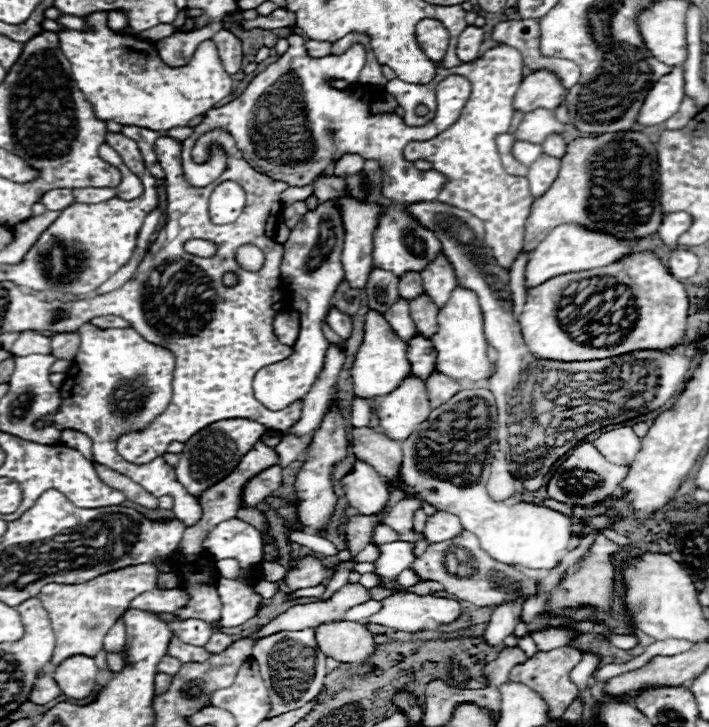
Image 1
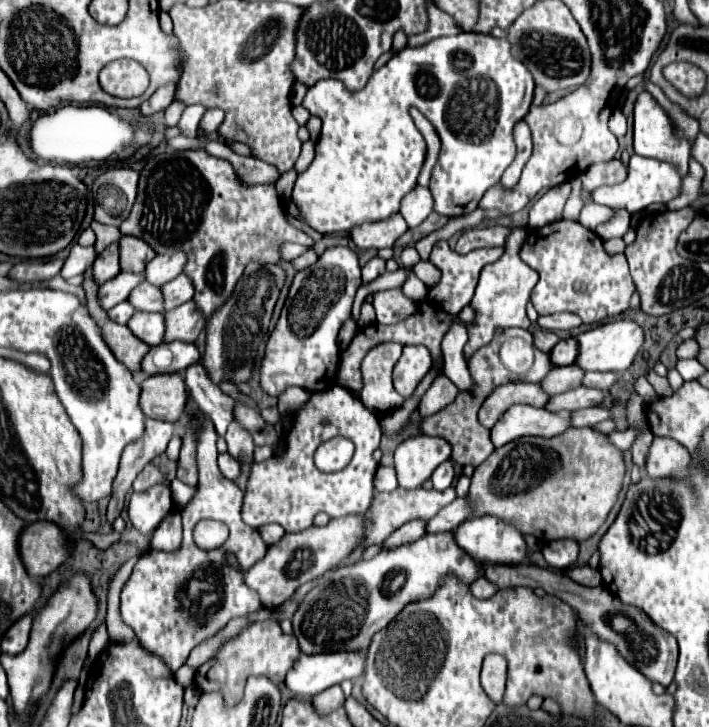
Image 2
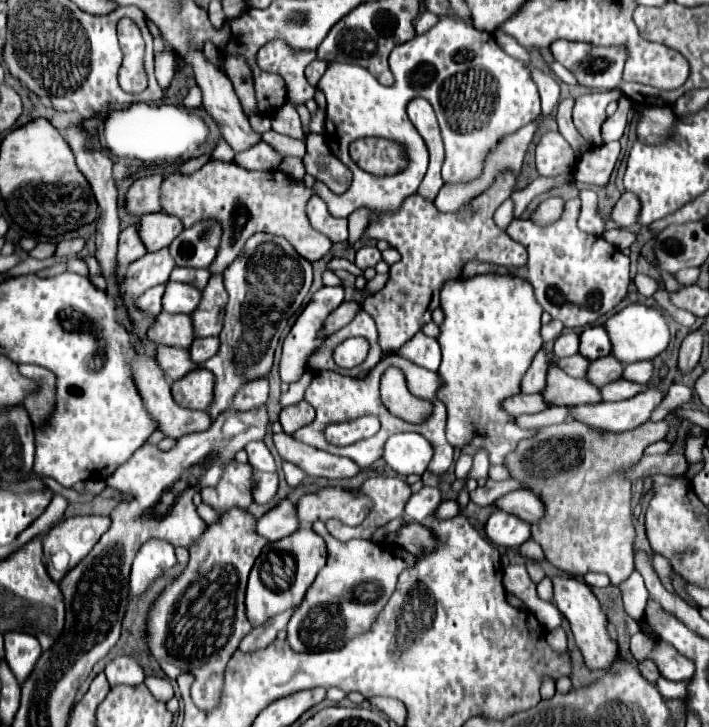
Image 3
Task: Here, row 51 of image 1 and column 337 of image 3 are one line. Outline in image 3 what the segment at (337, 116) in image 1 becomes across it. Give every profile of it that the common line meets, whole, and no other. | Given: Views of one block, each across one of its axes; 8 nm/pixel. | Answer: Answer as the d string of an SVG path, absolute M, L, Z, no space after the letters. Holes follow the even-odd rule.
M322 288L322 290L318 290L318 292L314 294L312 302L310 302L310 304L304 308L304 312L298 316L296 324L292 326L290 334L288 334L286 340L284 340L284 350L282 350L282 360L280 360L280 378L282 378L282 382L292 384L292 382L296 382L296 380L302 376L302 372L306 370L306 360L308 360L308 356L322 346L322 340L318 338L318 332L320 332L320 328L322 328L324 318L326 318L332 310L336 310L342 302L344 302L344 288ZM358 336L358 338L348 338L344 340L336 350L334 350L334 362L340 368L354 368L360 366L366 356L368 356L370 344L366 342L366 338Z

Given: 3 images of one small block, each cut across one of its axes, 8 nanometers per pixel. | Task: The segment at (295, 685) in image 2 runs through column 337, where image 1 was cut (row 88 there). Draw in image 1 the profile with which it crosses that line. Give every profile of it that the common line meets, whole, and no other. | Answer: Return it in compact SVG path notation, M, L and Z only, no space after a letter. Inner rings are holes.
M674 66L670 74L662 76L654 90L646 96L646 102L642 106L642 114L638 114L638 124L654 126L660 122L666 122L670 116L674 116L684 100L684 68Z

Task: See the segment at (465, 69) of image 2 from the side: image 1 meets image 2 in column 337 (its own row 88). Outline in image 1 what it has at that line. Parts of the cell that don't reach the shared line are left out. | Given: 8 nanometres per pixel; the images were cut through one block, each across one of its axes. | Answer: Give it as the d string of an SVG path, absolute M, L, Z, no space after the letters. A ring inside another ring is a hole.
M90 14L86 16L86 22L94 28L92 32L62 32L60 42L62 42L62 52L70 60L72 66L72 78L78 84L78 88L84 92L88 102L94 108L94 116L98 120L114 120L122 126L138 126L138 128L148 128L154 132L162 132L174 126L186 126L192 118L204 114L208 108L212 108L216 102L220 102L224 96L232 94L232 78L226 74L222 68L222 62L218 58L218 50L212 40L202 42L190 62L180 68L170 68L166 66L158 50L154 48L152 42L140 40L136 36L120 36L112 32L106 26L106 14Z

